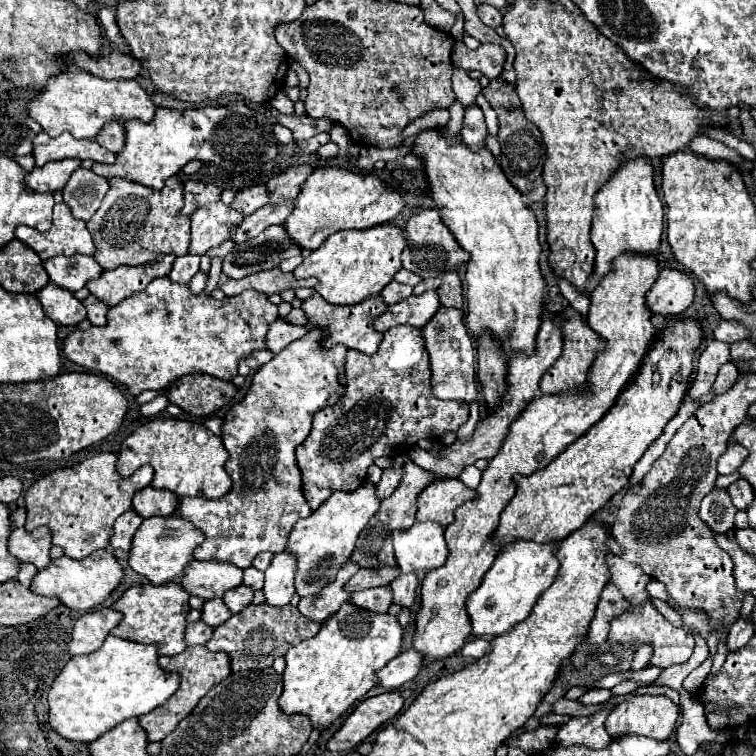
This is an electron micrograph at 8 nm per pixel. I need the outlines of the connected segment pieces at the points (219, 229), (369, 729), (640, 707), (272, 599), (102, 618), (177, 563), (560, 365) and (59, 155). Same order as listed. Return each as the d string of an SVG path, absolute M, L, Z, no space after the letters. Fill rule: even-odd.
M214 202L210 206L204 206L202 210L196 210L190 216L192 242L188 254L202 256L210 248L220 246L224 240L230 238L230 230L238 222L242 222L242 216L222 202Z
M386 692L374 698L366 698L358 704L358 708L344 720L342 728L330 738L328 750L332 752L350 752L364 738L368 738L376 728L384 722L400 714L406 698L396 692Z
M630 696L620 702L606 720L612 738L624 734L642 734L656 740L668 740L678 718L678 706L666 696Z
M282 552L274 556L266 570L262 592L270 606L290 604L290 598L294 596L294 558L290 558L290 554Z
M98 608L94 612L82 614L74 626L72 626L72 640L68 652L72 656L90 654L102 646L110 630L122 620L122 614L118 614L112 608Z
M176 514L170 518L146 518L132 540L128 564L136 574L148 578L152 584L164 584L176 580L182 574L186 562L192 560L192 552L198 544L202 544L202 532L194 530L190 522L178 518Z
M572 306L564 308L560 312L560 318L562 318L562 340L564 340L564 346L562 346L562 354L560 358L544 372L542 380L540 380L540 390L542 394L560 394L560 392L572 392L572 390L582 390L584 388L584 378L586 378L586 372L588 368L592 366L594 362L594 356L600 352L600 348L604 346L602 338L582 320L582 314L576 312Z
M40 132L32 140L32 156L36 158L36 166L44 166L50 160L64 160L64 158L78 158L78 160L94 160L94 162L106 162L112 164L116 160L114 152L102 150L96 140L76 140L70 134L60 134L56 138L50 138L46 132Z

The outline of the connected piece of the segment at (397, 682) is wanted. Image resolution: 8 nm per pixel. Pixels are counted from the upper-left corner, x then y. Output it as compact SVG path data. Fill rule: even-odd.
M414 648L398 654L394 660L390 660L382 670L378 670L378 678L380 678L380 686L384 688L400 688L404 682L412 680L418 670L424 666L424 658L422 654L418 654Z

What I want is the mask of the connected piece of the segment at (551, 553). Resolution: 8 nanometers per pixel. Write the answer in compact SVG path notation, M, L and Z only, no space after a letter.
M518 540L508 544L494 560L492 568L486 572L480 588L468 598L468 614L472 620L472 634L484 636L500 636L508 632L512 626L522 622L534 602L542 596L542 592L554 582L560 562L556 560L558 542L536 544L528 540Z

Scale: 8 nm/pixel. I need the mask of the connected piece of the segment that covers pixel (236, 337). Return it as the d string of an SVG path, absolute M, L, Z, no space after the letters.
M156 278L156 280L150 282L142 292L132 294L132 296L128 296L126 300L122 300L118 306L110 308L110 310L108 310L108 324L106 324L106 326L102 326L102 328L90 326L88 330L74 330L72 334L68 334L66 340L64 340L62 350L64 350L64 356L66 356L70 362L80 364L80 366L84 366L84 368L88 368L88 370L96 370L96 372L108 376L110 380L122 384L132 396L138 396L142 390L156 390L156 392L160 392L160 390L164 390L166 386L174 384L178 378L182 378L182 376L186 376L186 374L208 374L208 376L214 376L214 378L220 378L220 380L232 380L232 378L238 374L238 360L240 360L240 358L250 358L252 350L262 350L262 348L266 348L266 342L264 342L264 340L266 340L266 330L268 330L268 326L270 326L276 318L278 318L278 306L272 304L272 302L270 302L264 294L260 294L260 292L242 292L242 294L238 294L238 296L230 296L230 298L224 298L224 300L220 302L220 300L214 300L212 296L206 296L204 292L202 292L202 294L190 294L190 288L188 288L186 284L174 284L174 282L170 282L170 278Z

